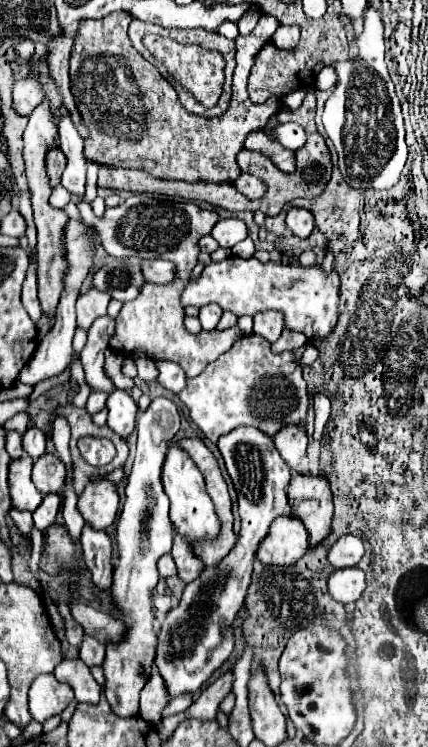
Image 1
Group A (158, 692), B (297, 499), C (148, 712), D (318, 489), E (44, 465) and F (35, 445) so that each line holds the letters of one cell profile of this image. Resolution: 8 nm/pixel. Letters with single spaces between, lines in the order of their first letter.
A C
B D
E
F

